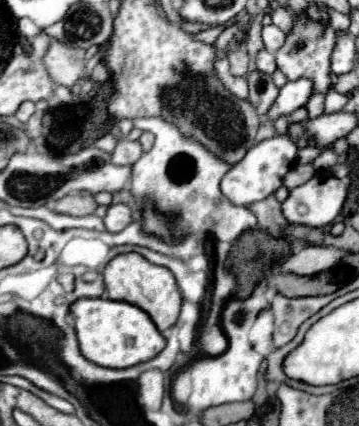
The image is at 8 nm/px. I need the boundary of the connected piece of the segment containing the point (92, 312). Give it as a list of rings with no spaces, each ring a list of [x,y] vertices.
[[[79,298],[71,304],[81,354],[105,368],[131,368],[151,360],[165,348],[165,338],[153,320],[137,306],[109,298]]]

